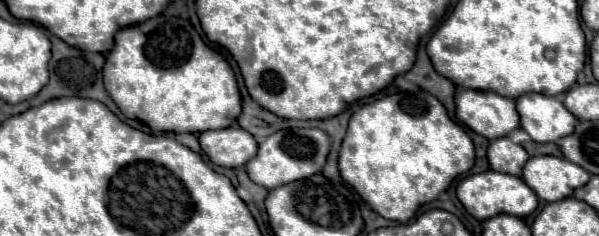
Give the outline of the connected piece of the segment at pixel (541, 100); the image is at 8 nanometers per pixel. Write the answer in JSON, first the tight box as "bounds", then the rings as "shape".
{"bounds":[516,93,578,143],"shape":[[[526,93],[516,99],[520,127],[536,143],[552,143],[574,131],[578,119],[556,99],[542,93]]]}

